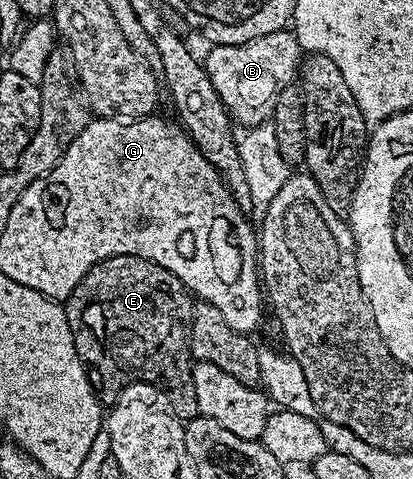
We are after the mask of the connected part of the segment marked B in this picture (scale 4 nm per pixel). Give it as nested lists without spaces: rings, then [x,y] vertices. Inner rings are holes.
[[[290,29],[278,30],[275,34],[249,40],[240,46],[212,45],[207,59],[201,65],[206,70],[217,96],[225,104],[228,114],[240,127],[264,125],[275,111],[277,96],[286,86],[296,81],[301,47],[298,38]]]

